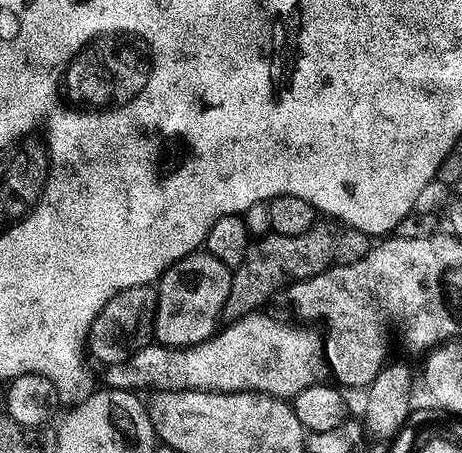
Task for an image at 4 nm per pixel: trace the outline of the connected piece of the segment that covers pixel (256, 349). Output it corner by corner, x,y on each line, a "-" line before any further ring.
263,313
234,319
199,346
170,348
152,344
141,348
129,360
106,367
106,385
112,390
130,392
209,390
216,394
254,392
294,399
305,387
317,382
311,367
311,342
303,331
281,326

